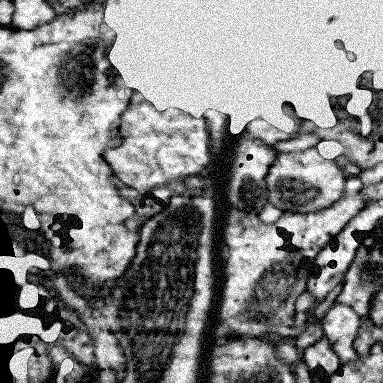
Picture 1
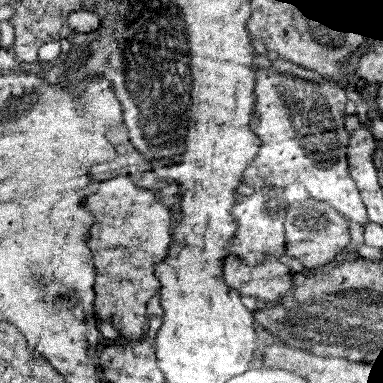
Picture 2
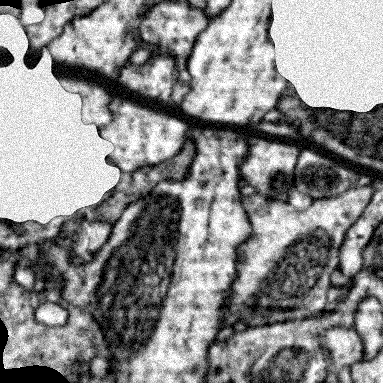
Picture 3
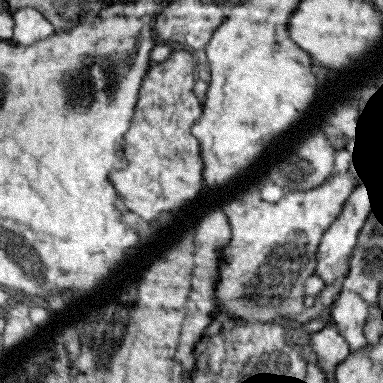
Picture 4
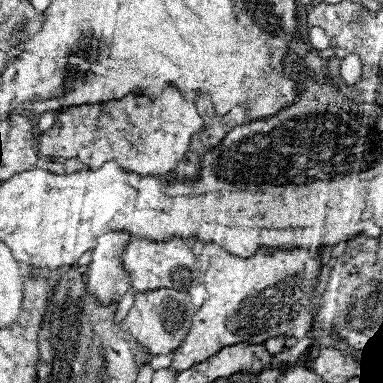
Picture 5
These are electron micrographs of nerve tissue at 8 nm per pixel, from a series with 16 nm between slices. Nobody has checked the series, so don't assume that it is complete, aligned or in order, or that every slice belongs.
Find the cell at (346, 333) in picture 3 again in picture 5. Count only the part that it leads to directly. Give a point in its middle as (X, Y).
(334, 368)

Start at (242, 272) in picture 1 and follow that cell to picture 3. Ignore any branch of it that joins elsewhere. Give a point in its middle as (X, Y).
(284, 272)

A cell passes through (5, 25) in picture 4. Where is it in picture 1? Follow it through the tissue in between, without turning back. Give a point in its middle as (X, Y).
(3, 8)

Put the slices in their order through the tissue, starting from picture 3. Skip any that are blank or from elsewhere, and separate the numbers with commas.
3, 2, 5, 4, 1

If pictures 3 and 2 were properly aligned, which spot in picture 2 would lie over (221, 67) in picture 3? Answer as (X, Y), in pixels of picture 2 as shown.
(189, 342)

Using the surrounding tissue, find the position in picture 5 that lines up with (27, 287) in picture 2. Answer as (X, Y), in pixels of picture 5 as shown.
(82, 37)

